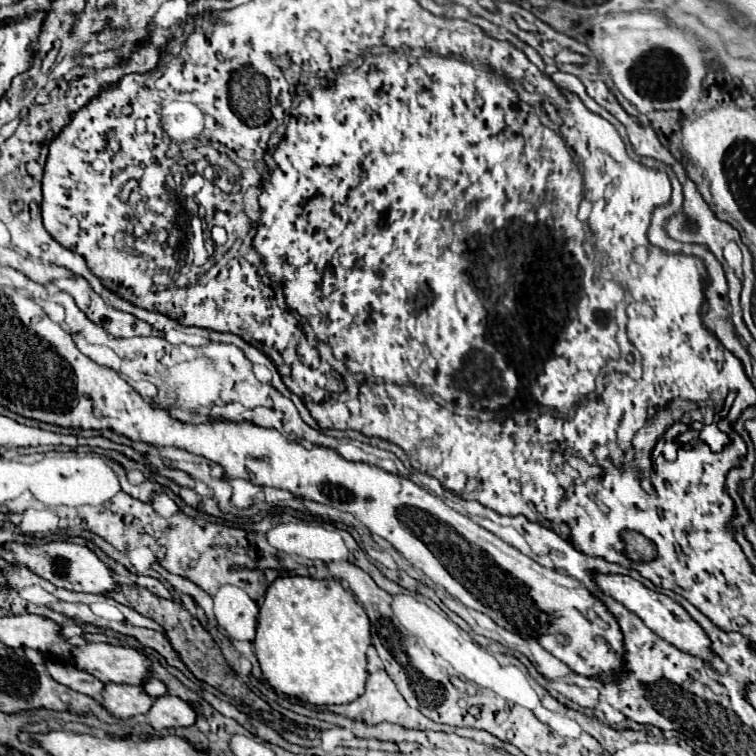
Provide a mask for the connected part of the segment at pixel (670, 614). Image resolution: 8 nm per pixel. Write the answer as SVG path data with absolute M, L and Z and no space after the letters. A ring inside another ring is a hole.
M599 574L597 576L597 584L599 588L607 594L613 596L617 602L621 602L625 608L629 608L631 612L635 612L655 634L659 634L663 640L667 640L669 644L673 644L677 650L691 654L699 660L703 660L709 666L715 666L715 652L711 648L711 640L705 634L705 630L687 614L687 610L677 604L675 600L671 600L669 596L661 594L661 592L653 592L649 588L645 588L641 582L629 578L629 576L619 576L619 574Z

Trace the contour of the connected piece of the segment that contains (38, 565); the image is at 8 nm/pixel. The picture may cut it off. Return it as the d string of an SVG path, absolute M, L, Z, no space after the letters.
M53 540L47 544L33 544L33 546L19 542L5 542L3 548L5 552L13 554L21 566L27 566L31 572L35 572L41 578L47 578L51 584L59 588L67 588L73 592L89 592L89 594L107 594L117 588L111 570L83 544L65 542L65 540L63 542Z

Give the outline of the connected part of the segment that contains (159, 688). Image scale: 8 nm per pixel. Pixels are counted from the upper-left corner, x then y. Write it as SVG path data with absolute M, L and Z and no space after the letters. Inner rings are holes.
M149 676L149 678L147 678L147 682L143 684L143 690L145 690L145 692L151 696L151 698L159 698L159 696L167 694L165 684L163 684L161 680L157 680L155 676Z

